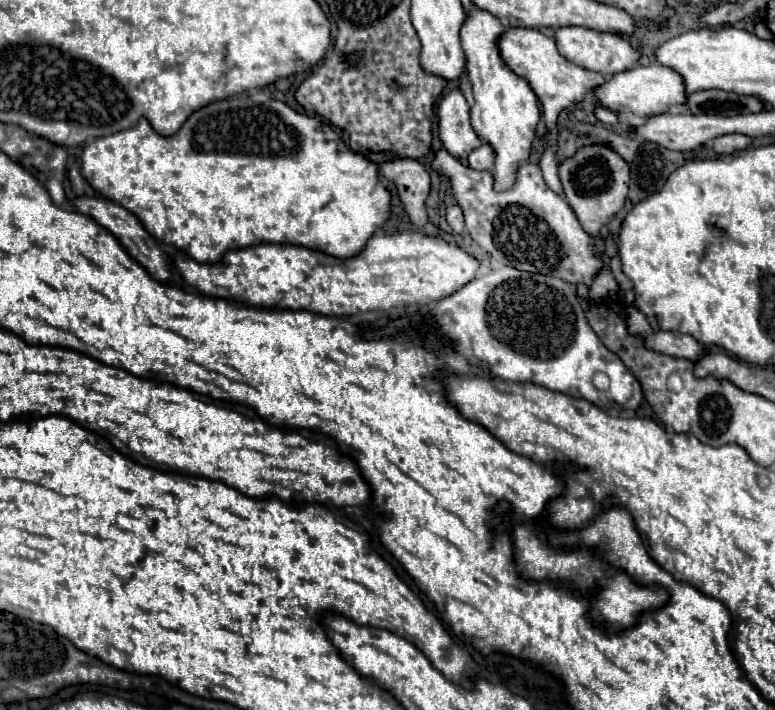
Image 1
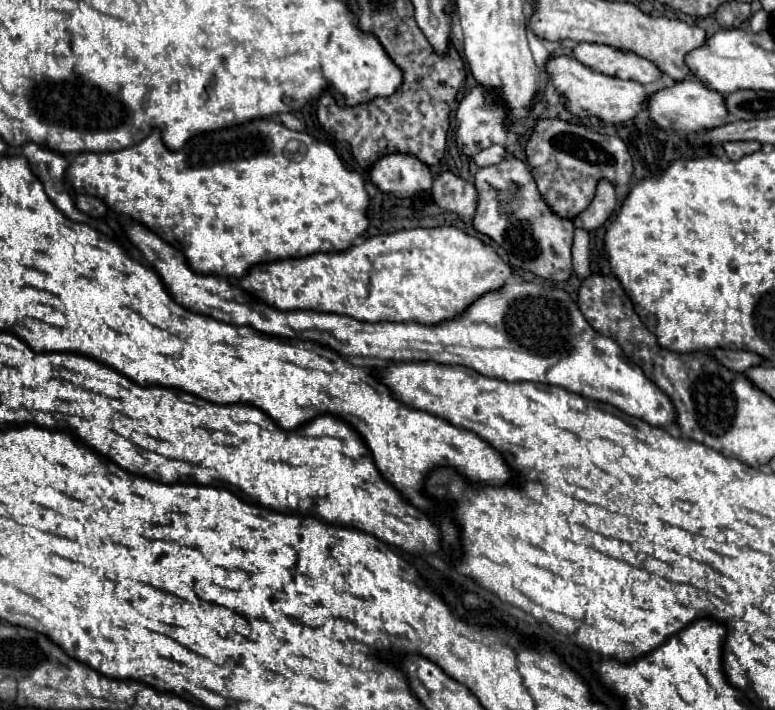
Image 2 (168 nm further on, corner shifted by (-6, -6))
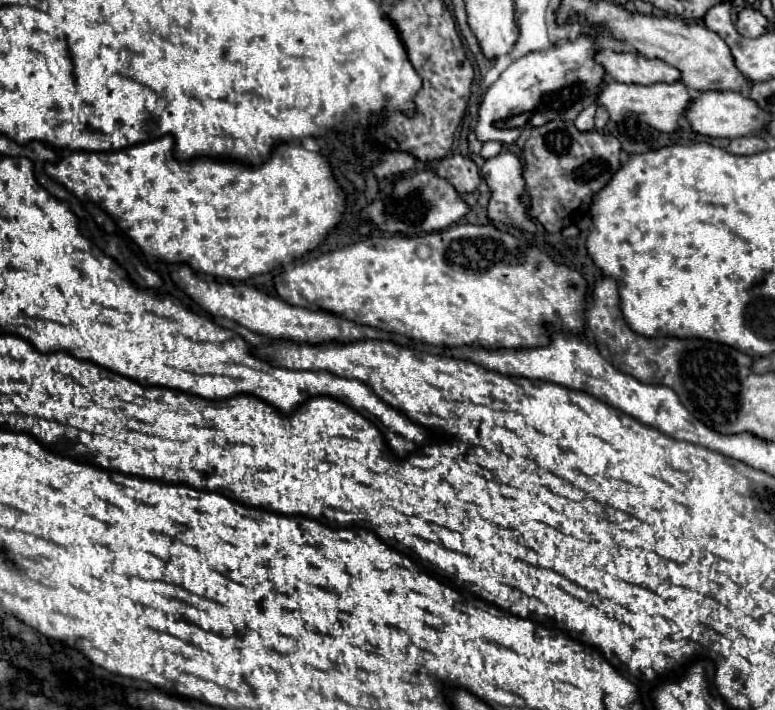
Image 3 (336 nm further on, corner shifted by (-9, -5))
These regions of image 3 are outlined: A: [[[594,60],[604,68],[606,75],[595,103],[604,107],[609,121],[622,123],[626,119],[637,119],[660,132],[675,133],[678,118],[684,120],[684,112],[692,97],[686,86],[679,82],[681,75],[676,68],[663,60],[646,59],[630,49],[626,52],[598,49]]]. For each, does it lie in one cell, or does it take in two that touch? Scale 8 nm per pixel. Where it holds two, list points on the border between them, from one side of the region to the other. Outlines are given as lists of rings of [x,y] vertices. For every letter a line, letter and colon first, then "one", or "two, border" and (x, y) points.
A: two, border (606, 78), (609, 77), (624, 83), (643, 84), (678, 81)

